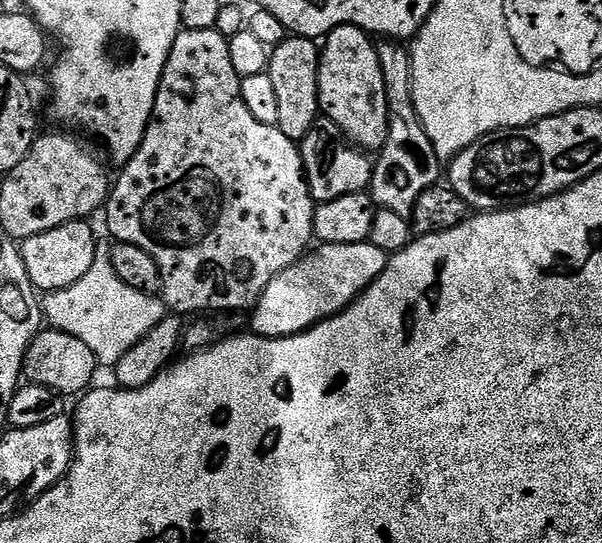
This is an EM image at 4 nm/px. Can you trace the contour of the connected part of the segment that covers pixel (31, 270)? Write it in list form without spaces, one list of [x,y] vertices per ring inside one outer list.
[[[88,220],[63,223],[51,231],[43,231],[39,235],[31,235],[20,242],[19,248],[23,267],[27,267],[27,275],[34,289],[42,294],[54,293],[60,289],[71,287],[71,283],[79,283],[87,271],[91,271],[91,263],[95,263],[98,234],[93,234]]]

